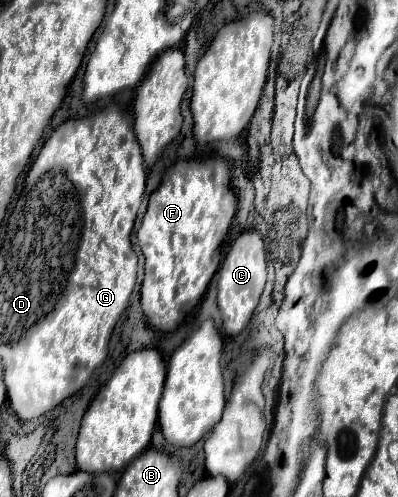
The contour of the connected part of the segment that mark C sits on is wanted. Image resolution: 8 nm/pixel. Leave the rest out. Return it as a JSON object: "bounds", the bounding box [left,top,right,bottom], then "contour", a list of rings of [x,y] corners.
{"bounds":[219,232,267,336],"contour":[[[243,232],[231,246],[227,258],[223,260],[219,268],[219,310],[223,314],[223,330],[227,336],[237,336],[251,320],[259,296],[263,292],[265,280],[267,280],[267,268],[265,268],[265,246],[257,232]]]}

